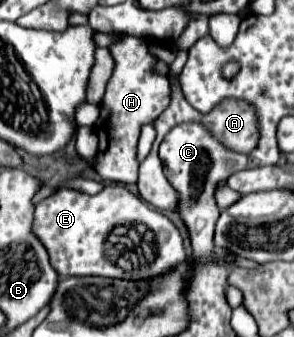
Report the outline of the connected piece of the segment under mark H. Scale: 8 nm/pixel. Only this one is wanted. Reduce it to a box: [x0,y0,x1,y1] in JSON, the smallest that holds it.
[94,34,170,184]

